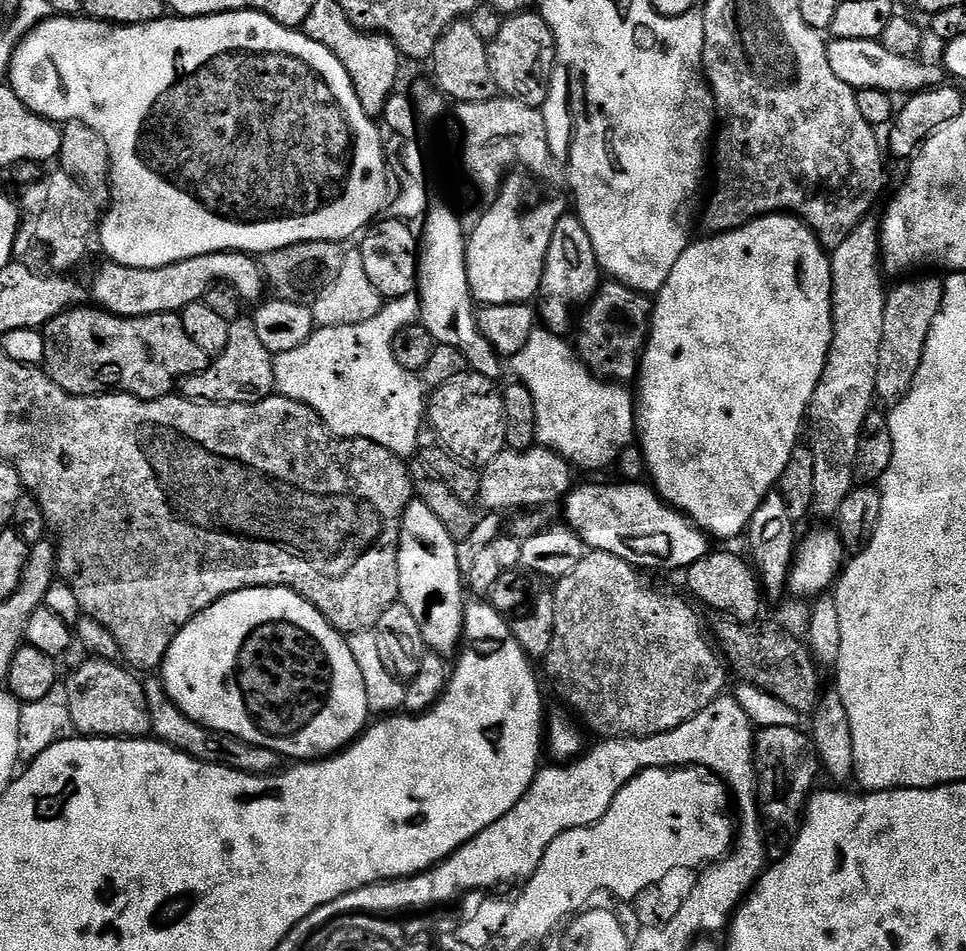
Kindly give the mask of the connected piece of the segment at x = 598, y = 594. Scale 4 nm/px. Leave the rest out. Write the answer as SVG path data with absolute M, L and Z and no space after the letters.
M599 550L589 551L587 556L574 566L570 574L554 584L554 642L550 644L550 654L546 654L542 661L542 667L546 675L552 679L556 692L597 732L600 738L639 738L653 736L674 730L682 726L682 722L690 722L710 702L714 702L719 696L725 695L730 677L730 669L717 645L704 633L704 620L683 600L680 596L667 596L656 588L651 588L640 576L636 565L618 558L614 554L606 554Z

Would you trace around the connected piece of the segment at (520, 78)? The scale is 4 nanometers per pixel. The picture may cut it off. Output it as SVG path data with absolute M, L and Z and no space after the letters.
M529 10L509 15L498 38L488 44L492 76L505 97L522 102L531 108L543 109L556 69L556 39L539 11Z

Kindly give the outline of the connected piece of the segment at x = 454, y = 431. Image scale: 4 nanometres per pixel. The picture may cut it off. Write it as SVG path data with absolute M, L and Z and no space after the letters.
M463 372L435 388L426 400L426 420L436 427L452 455L464 464L483 466L494 462L498 454L506 451L504 393L497 381L477 372Z

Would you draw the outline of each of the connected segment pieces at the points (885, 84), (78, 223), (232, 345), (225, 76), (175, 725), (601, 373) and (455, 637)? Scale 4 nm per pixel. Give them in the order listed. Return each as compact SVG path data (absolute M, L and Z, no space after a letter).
M833 39L828 44L828 57L834 74L838 74L838 78L842 78L848 86L857 90L869 88L889 94L897 94L896 92L911 94L943 85L944 78L946 79L945 69L939 63L923 64L920 58L896 54L880 40Z
M55 170L49 174L41 175L40 179L27 185L23 189L24 197L18 200L20 217L20 230L16 233L13 257L36 270L47 270L52 274L68 274L84 260L88 252L88 239L94 236L94 220L92 224L92 207L94 201L88 191L63 170Z
M241 318L231 321L230 327L230 342L226 344L226 350L222 350L206 370L182 381L182 394L188 400L205 404L257 404L276 392L274 354L262 344L255 323Z
M223 12L217 16L165 18L149 24L107 24L101 20L89 20L83 15L56 14L37 24L20 42L12 60L10 86L20 101L43 120L77 120L98 130L98 134L106 138L106 146L110 146L112 167L118 176L140 183L140 204L109 203L104 221L98 224L98 240L100 236L100 244L108 255L105 257L111 263L127 268L161 268L211 252L263 254L311 240L348 242L356 231L359 233L367 229L381 215L380 207L384 199L385 204L389 199L388 164L384 161L381 129L377 121L368 116L366 110L362 110L362 102L358 102L358 94L342 62L338 62L338 58L330 54L326 46L314 42L303 31L282 26L261 12Z
M150 678L144 680L146 690L146 704L152 718L151 735L164 744L185 752L190 758L202 761L203 764L220 764L223 768L233 768L251 776L270 776L282 768L282 757L266 746L248 744L245 740L237 740L235 736L228 736L225 732L216 732L205 724L194 722L175 704L164 689L163 679Z
M619 282L601 283L599 292L592 297L579 317L580 333L574 339L574 347L585 366L602 380L635 381L640 357L644 354L648 329L652 326L653 307L654 300L651 295Z
M413 499L412 505L406 510L400 531L399 603L405 604L413 612L418 630L422 630L425 649L445 658L451 657L451 652L455 653L464 639L466 580L456 548L457 541L452 539L446 526L434 518L434 510L430 510L430 506L420 499Z

